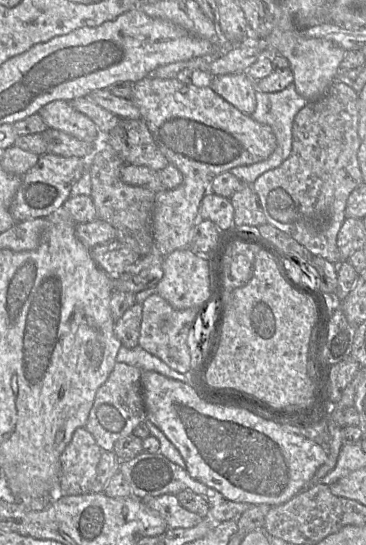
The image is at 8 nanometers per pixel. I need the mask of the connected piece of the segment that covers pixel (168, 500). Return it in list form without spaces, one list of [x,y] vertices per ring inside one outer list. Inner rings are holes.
[[[164,494],[154,498],[144,498],[142,501],[152,510],[158,512],[166,521],[168,528],[192,528],[203,518],[186,510],[174,494]]]

